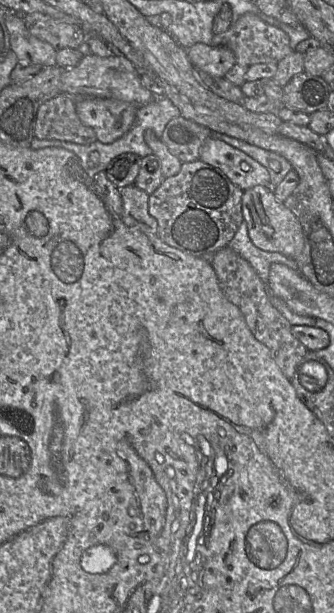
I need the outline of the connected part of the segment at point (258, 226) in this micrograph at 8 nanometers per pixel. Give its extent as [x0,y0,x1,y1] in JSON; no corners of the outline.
[242,185,304,260]

